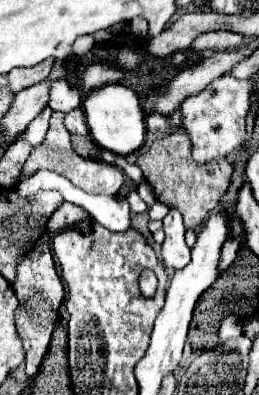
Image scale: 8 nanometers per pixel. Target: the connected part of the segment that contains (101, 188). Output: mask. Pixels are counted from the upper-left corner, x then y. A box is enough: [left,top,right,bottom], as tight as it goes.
[24,113,124,195]

